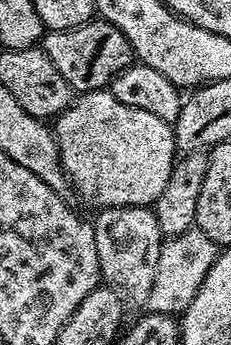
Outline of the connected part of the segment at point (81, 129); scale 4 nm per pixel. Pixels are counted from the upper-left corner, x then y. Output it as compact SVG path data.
M112 91L86 93L78 96L66 113L55 121L55 136L61 152L61 166L77 189L98 210L113 208L143 208L156 206L173 181L173 171L179 160L179 148L174 126L168 121L129 107L115 99Z

